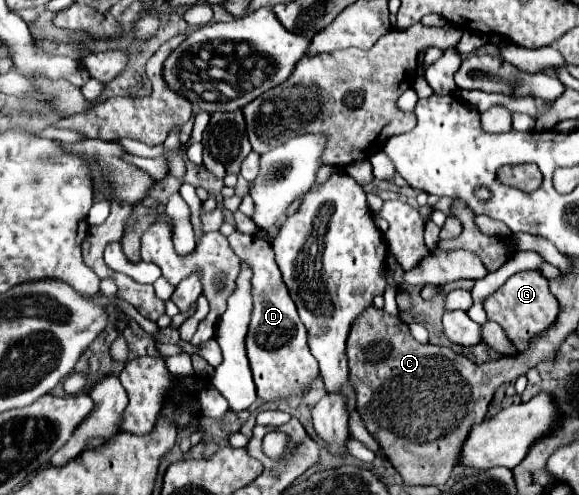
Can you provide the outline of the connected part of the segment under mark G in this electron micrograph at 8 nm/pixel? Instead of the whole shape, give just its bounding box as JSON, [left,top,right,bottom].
[485,271,559,351]

